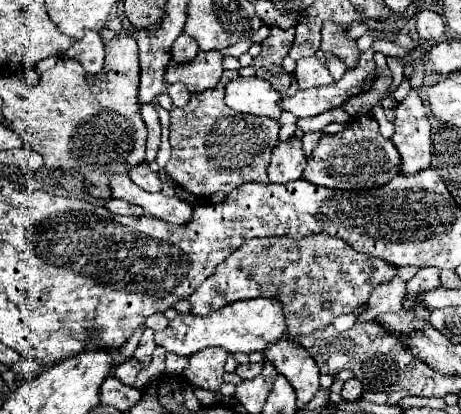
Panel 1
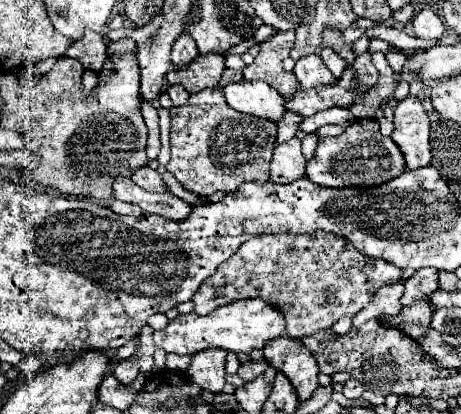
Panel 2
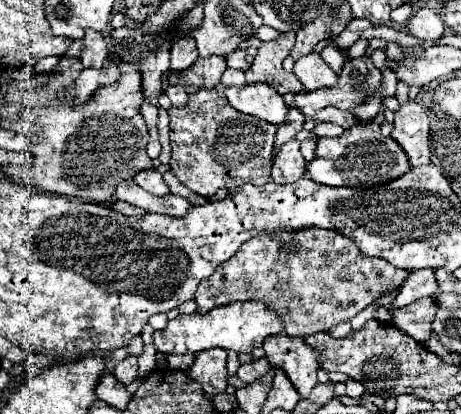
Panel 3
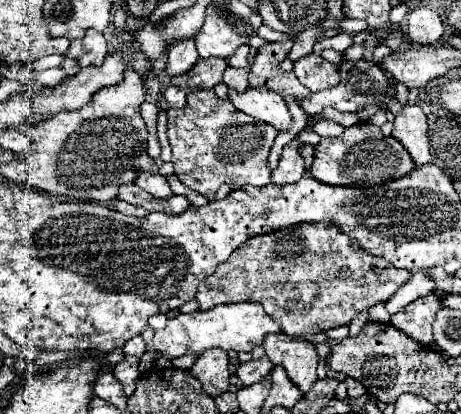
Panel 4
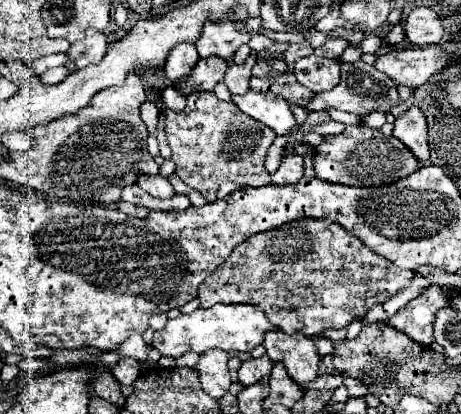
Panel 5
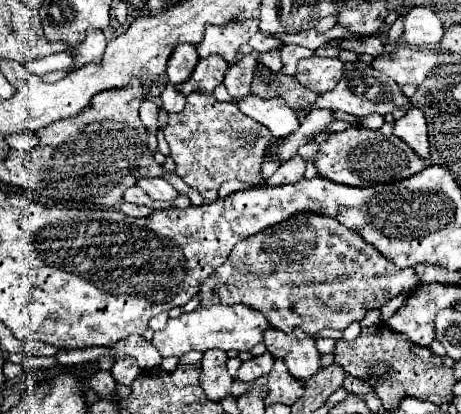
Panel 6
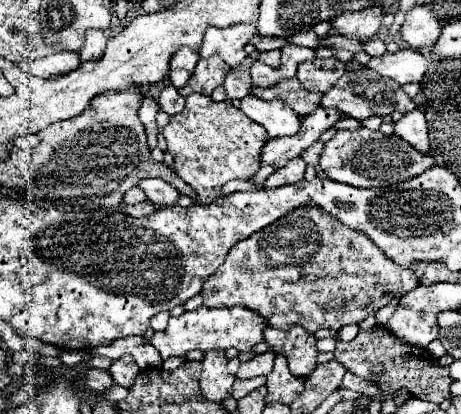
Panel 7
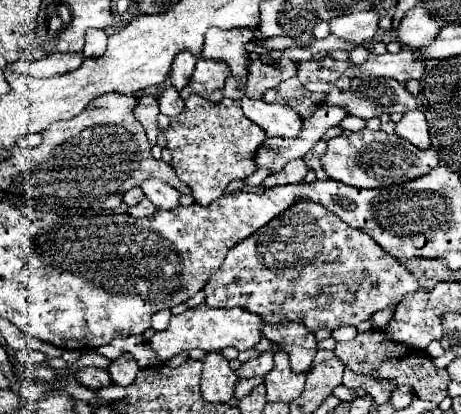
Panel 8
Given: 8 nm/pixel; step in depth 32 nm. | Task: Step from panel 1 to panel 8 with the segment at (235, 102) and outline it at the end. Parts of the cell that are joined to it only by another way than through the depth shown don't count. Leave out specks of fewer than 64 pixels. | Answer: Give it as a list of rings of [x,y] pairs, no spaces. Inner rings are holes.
[[[242,98],[240,108],[244,110],[246,118],[264,128],[268,136],[294,138],[302,130],[302,118],[288,104]]]

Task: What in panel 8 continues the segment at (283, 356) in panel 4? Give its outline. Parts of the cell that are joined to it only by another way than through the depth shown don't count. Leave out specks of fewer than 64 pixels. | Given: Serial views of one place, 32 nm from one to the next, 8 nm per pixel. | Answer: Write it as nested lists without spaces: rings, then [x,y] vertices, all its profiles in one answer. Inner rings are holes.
[[[264,324],[264,338],[272,344],[282,344],[282,352],[290,356],[292,372],[310,372],[312,360],[316,356],[316,338],[312,332],[304,328],[304,324],[282,324],[276,328],[274,324]]]

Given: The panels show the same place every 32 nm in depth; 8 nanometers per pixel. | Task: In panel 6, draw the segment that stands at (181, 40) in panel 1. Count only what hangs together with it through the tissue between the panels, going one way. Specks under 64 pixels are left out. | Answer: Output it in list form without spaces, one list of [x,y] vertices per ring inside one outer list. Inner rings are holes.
[[[180,44],[174,48],[172,56],[168,58],[168,68],[166,68],[166,76],[168,80],[178,86],[182,82],[188,80],[188,76],[192,74],[194,66],[198,62],[198,52],[192,44]]]

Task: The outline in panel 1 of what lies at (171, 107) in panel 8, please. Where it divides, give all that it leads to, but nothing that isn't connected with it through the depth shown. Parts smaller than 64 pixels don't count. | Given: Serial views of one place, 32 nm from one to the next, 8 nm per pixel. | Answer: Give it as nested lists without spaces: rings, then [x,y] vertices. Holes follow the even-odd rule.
[[[172,84],[172,86],[168,86],[168,94],[170,94],[174,106],[180,106],[180,108],[186,106],[188,100],[190,100],[190,92],[188,92],[188,88],[184,84]]]

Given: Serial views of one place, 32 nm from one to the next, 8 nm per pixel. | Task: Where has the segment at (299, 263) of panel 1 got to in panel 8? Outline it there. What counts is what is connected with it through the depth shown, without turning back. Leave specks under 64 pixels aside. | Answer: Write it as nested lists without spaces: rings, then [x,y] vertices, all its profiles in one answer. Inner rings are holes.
[[[310,200],[306,202],[300,202],[300,204],[294,204],[292,208],[288,208],[288,212],[284,212],[284,216],[278,216],[276,220],[272,220],[272,224],[266,224],[264,228],[256,230],[252,236],[248,236],[246,240],[242,240],[240,244],[236,244],[224,264],[216,270],[216,274],[212,274],[212,278],[208,280],[208,284],[204,286],[204,292],[206,292],[206,300],[204,304],[212,306],[212,308],[234,308],[234,306],[242,306],[254,314],[258,314],[264,322],[268,324],[286,324],[286,322],[300,322],[304,324],[310,332],[316,332],[318,328],[328,328],[328,330],[336,330],[340,326],[358,326],[360,322],[364,322],[366,318],[370,318],[374,312],[382,310],[382,308],[388,308],[388,306],[396,306],[404,294],[408,292],[414,292],[414,280],[406,278],[408,270],[404,270],[402,264],[398,264],[396,260],[388,258],[384,254],[384,250],[366,234],[366,232],[358,232],[354,228],[350,228],[348,224],[344,224],[338,216],[332,216],[332,212],[328,212],[326,208],[320,208],[320,204],[312,204]]]

